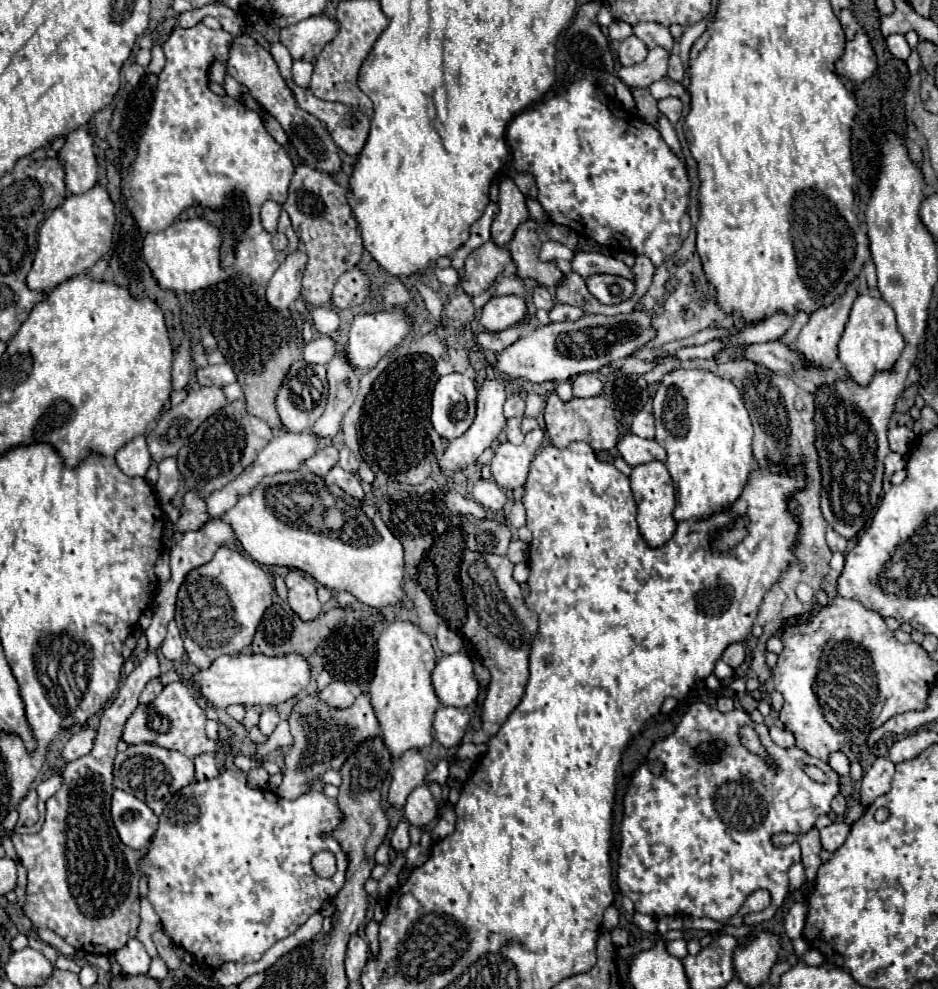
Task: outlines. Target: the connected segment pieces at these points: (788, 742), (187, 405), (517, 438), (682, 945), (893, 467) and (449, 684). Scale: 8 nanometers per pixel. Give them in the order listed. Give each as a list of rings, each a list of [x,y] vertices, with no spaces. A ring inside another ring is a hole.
[[[772,726],[772,728],[770,728],[770,736],[772,736],[772,740],[774,740],[778,746],[782,746],[782,748],[792,748],[792,746],[794,746],[794,736],[792,736],[788,730],[784,730],[784,728]]]
[[[204,386],[200,390],[190,390],[186,400],[180,402],[178,406],[170,408],[166,414],[162,414],[162,418],[158,420],[158,424],[148,432],[146,436],[146,442],[148,442],[148,450],[152,454],[152,460],[154,462],[160,462],[162,458],[168,458],[168,456],[176,456],[178,450],[188,442],[188,438],[196,432],[196,428],[206,420],[210,418],[212,414],[216,414],[220,408],[224,408],[228,404],[222,388],[218,386]]]
[[[510,418],[506,424],[506,438],[512,444],[520,444],[524,440],[524,434],[520,430],[520,422],[522,422],[522,418]]]
[[[684,939],[670,941],[666,944],[666,950],[679,959],[684,958],[687,952],[687,943]]]
[[[890,452],[884,460],[884,466],[886,466],[886,476],[890,476],[890,474],[902,470],[906,466],[906,460],[904,460],[904,456],[900,456],[896,452]]]
[[[464,652],[442,656],[432,670],[432,684],[444,706],[470,706],[480,688]]]

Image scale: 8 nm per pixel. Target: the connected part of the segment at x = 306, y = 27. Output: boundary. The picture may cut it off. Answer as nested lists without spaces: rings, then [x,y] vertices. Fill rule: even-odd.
[[[324,14],[312,16],[298,24],[280,30],[280,42],[288,48],[294,60],[316,60],[322,48],[336,36],[336,20],[326,18]]]

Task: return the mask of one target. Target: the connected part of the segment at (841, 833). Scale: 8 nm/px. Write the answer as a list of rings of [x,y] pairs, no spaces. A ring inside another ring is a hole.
[[[842,820],[832,822],[830,826],[826,826],[826,828],[820,830],[822,846],[824,846],[828,852],[836,852],[836,850],[844,844],[848,832],[850,832],[850,826],[848,826],[846,822],[842,822]]]

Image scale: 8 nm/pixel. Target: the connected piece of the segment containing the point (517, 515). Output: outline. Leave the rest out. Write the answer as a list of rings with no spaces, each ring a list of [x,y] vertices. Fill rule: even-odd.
[[[514,500],[510,512],[508,512],[508,522],[514,526],[514,528],[520,528],[526,524],[526,510],[524,510],[524,504],[522,500]]]

